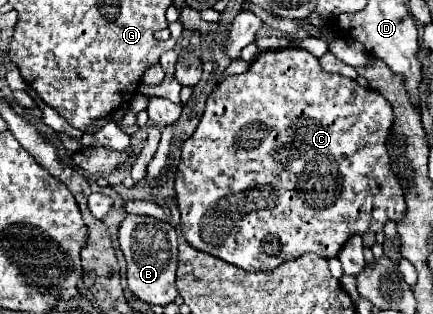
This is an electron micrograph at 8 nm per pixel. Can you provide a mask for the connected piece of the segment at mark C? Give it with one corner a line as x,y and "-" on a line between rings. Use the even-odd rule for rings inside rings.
278,49
260,53
246,73
228,75
216,85
206,101
206,111
200,119
200,125
196,127
194,135
182,145
182,155
176,169
176,203
180,211
182,237
194,249
214,255
246,271
270,271
308,251
314,251
326,259
336,257
342,245
354,233
364,233
368,229
378,231
388,219
400,219
404,215
404,193
390,169
390,157
384,145
392,121
394,113
386,97
370,87
360,87
354,79
320,71
318,59
306,49

